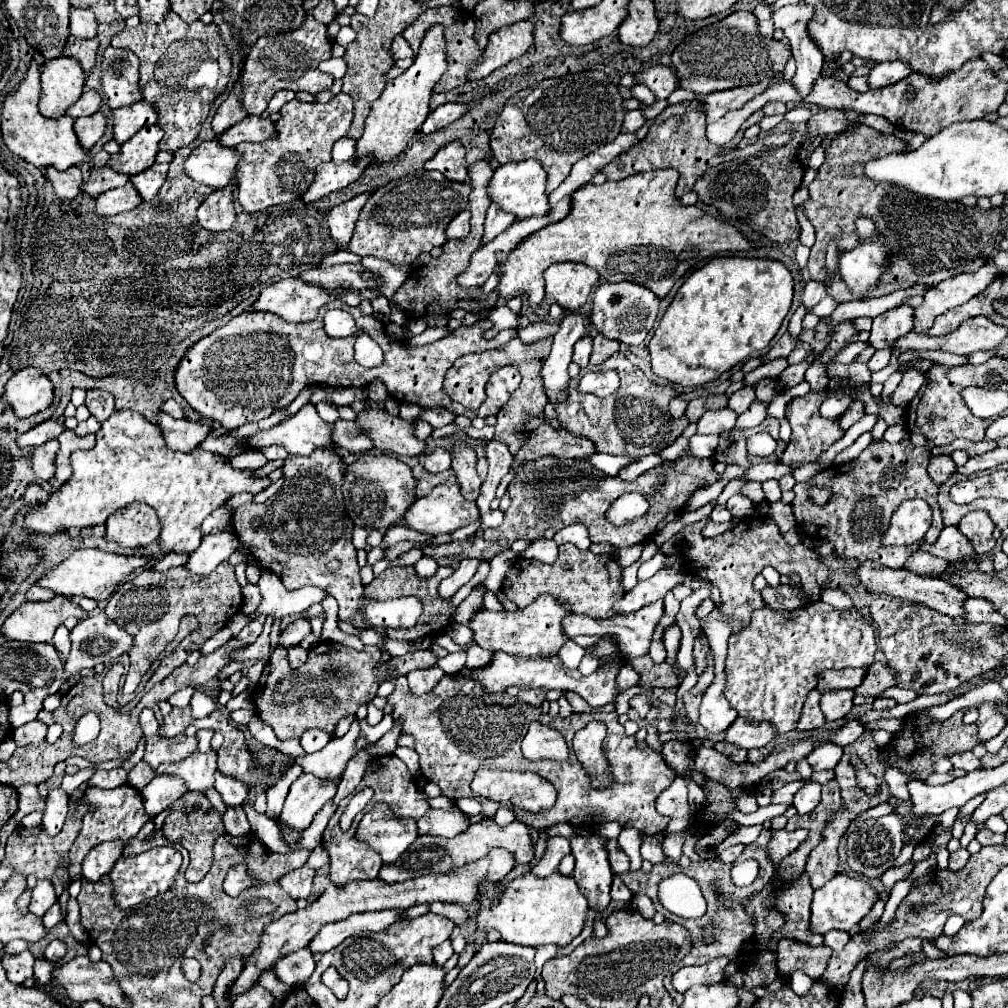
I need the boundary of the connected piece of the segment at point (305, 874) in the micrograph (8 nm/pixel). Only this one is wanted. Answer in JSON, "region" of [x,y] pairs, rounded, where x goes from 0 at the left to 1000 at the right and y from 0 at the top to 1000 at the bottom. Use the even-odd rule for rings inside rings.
{"region":[[[299,859],[299,861],[283,867],[277,875],[289,887],[289,891],[297,893],[297,891],[307,891],[311,869],[313,869],[313,865],[307,859]]]}

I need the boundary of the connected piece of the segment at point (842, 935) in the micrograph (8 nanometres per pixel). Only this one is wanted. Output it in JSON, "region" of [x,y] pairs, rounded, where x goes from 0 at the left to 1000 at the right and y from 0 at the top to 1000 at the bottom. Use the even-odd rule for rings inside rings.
{"region":[[[826,923],[818,927],[818,937],[824,938],[828,944],[832,944],[840,935],[842,935],[844,927],[842,925],[834,925],[834,923]]]}

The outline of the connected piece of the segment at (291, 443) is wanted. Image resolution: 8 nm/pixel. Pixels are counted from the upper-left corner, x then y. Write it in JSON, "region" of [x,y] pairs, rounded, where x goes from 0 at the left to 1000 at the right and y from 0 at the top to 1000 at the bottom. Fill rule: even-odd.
{"region":[[[305,399],[295,411],[273,421],[267,427],[257,427],[245,435],[247,444],[259,446],[269,440],[281,442],[287,450],[307,452],[316,442],[328,442],[330,421],[324,421],[314,411],[313,403]]]}

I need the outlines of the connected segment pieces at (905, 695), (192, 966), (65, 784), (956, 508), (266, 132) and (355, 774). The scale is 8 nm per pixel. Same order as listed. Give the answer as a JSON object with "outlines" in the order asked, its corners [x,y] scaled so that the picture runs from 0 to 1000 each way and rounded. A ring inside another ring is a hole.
{"outlines":[[[[890,681],[880,684],[875,690],[886,692],[891,697],[900,697],[909,693],[912,688],[906,685],[899,685]]],[[[182,950],[181,951],[181,960],[183,967],[189,974],[194,974],[199,966],[198,955],[191,950]]],[[[88,762],[88,764],[80,764],[80,766],[72,768],[72,770],[64,768],[64,770],[63,770],[63,776],[61,776],[61,782],[63,782],[67,789],[69,789],[70,786],[72,786],[72,784],[80,778],[80,776],[88,774],[92,768],[94,768],[94,764],[92,764],[92,762]]],[[[945,470],[938,480],[934,480],[932,484],[932,504],[934,504],[934,510],[936,510],[936,518],[938,522],[949,522],[953,512],[955,512],[955,502],[947,500],[943,494],[941,494],[941,484],[947,480],[947,478],[953,478],[955,476],[955,470]]],[[[245,115],[237,123],[229,125],[221,133],[217,133],[215,139],[217,139],[219,145],[233,147],[239,141],[261,141],[261,139],[269,137],[271,131],[273,131],[273,127],[271,127],[269,119],[259,119],[259,117],[253,117],[253,115]]],[[[358,744],[358,746],[354,746],[354,750],[344,758],[344,762],[342,762],[342,766],[340,766],[340,770],[338,770],[338,776],[334,778],[334,786],[332,786],[332,790],[330,790],[330,798],[336,798],[342,790],[346,790],[352,782],[354,782],[354,778],[358,776],[358,770],[360,770],[360,766],[364,764],[364,760],[366,760],[366,748],[362,746],[362,744]]]]}

